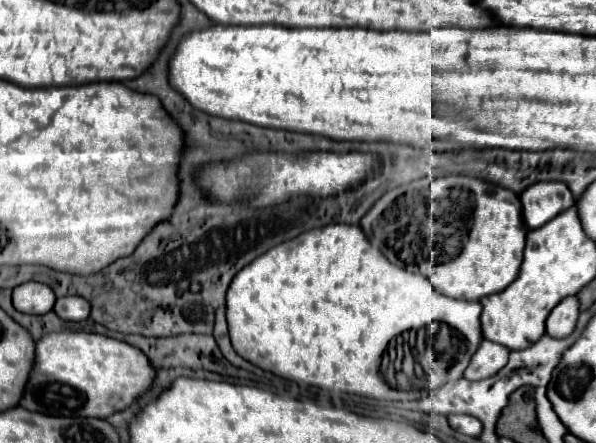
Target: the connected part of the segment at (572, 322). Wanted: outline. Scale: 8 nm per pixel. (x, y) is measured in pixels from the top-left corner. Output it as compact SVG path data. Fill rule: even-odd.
M567 297L563 305L557 305L547 317L547 335L555 339L563 339L575 331L579 317L579 301L577 297Z

